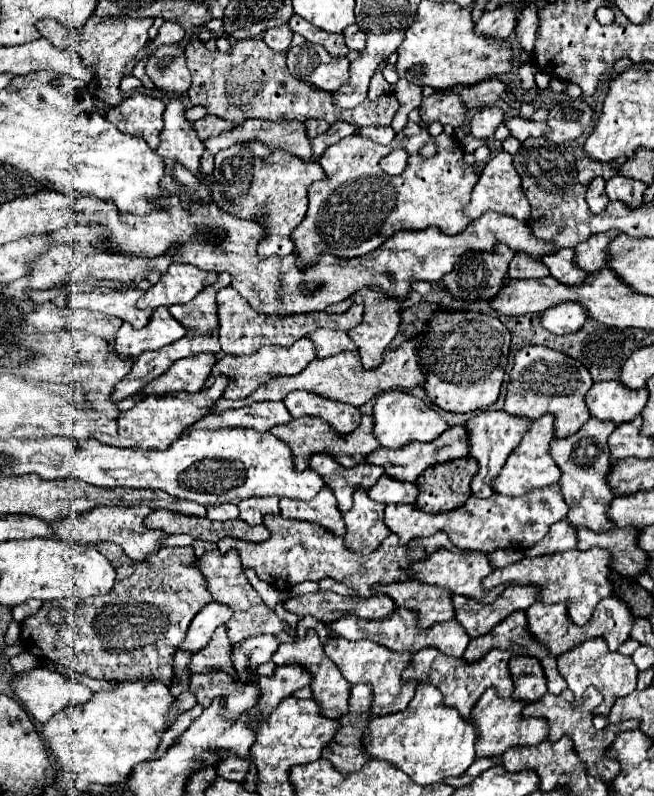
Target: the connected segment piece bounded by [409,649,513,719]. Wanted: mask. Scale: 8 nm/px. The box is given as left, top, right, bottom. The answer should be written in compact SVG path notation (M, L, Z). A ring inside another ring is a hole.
M419 649L409 663L409 677L417 679L417 681L431 681L435 687L441 689L445 705L453 705L455 709L461 711L461 715L465 719L468 719L472 708L479 701L479 697L483 695L485 689L497 687L501 697L509 697L513 693L513 677L509 673L511 657L513 657L513 653L509 653L509 651L491 649L479 661L467 663L467 661L463 661L463 657L459 657L459 659L445 657L445 653L441 653L439 649Z

